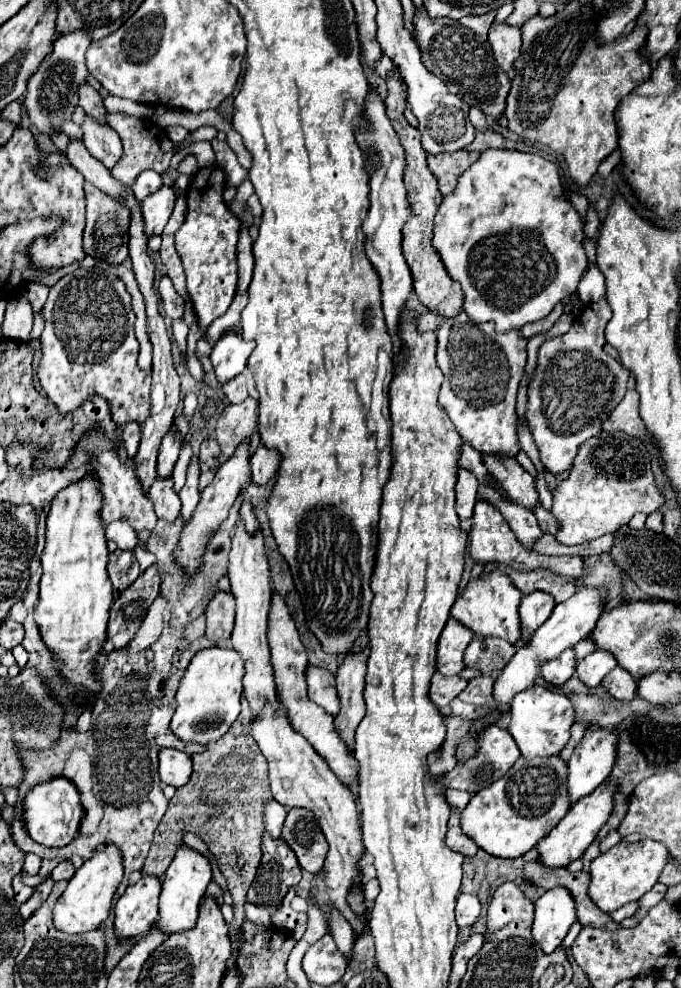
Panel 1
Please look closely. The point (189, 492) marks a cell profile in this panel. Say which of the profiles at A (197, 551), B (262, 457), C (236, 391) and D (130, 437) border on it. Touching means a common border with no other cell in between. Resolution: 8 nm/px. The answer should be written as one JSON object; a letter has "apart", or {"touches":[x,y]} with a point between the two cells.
{"A":{"touches":[195,509]},"B":"apart","C":"apart","D":"apart"}

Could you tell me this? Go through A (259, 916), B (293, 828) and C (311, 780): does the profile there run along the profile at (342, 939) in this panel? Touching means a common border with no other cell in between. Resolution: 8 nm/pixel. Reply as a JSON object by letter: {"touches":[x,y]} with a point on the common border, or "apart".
{"A":"apart","B":"apart","C":{"touches":[344,919]}}

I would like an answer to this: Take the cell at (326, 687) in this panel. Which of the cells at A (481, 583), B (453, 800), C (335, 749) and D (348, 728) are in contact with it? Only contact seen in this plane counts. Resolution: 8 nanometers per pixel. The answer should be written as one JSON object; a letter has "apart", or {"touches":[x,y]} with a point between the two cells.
{"A":"apart","B":"apart","C":{"touches":[311,699]},"D":{"touches":[337,695]}}

